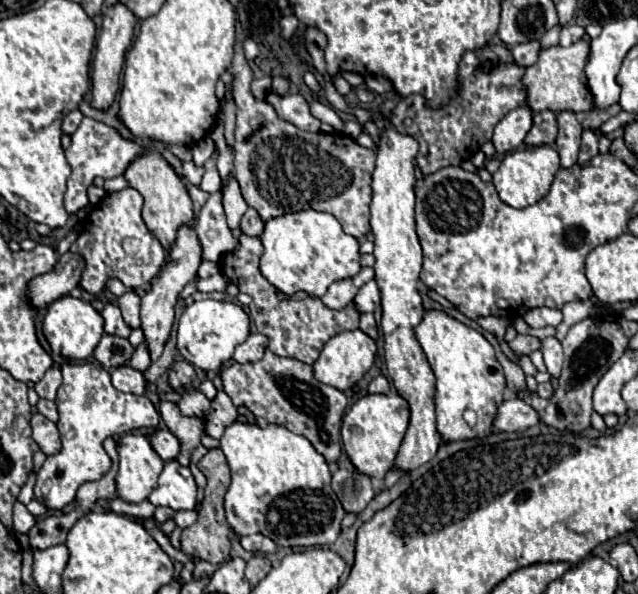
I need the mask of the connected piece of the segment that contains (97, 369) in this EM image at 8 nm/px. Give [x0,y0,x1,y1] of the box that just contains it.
[35,360,159,510]

